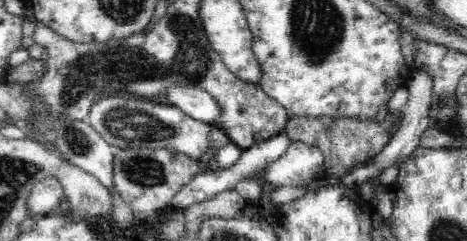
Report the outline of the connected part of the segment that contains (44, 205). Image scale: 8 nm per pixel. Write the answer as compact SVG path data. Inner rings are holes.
M48 176L33 185L31 196L28 197L28 209L31 209L32 217L44 217L56 212L63 198L64 188L60 180L56 176Z

